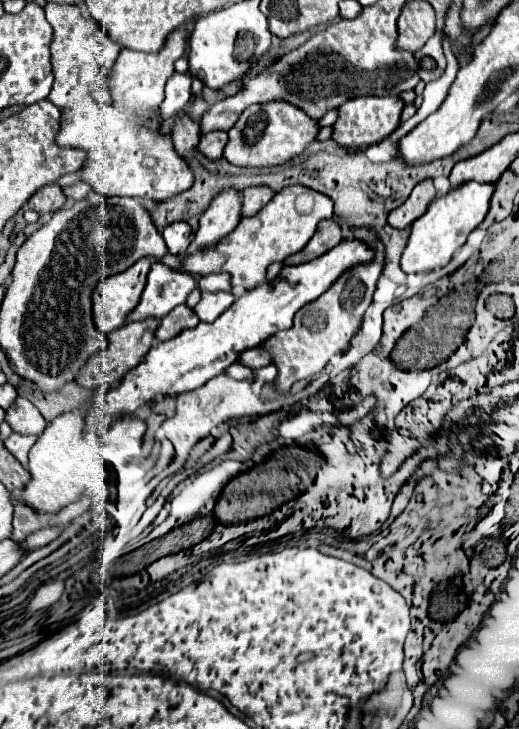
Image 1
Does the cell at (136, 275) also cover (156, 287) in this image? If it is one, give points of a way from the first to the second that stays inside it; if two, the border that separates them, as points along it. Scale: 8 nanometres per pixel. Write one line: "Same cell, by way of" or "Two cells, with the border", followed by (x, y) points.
Two cells, with the border (124, 325), (129, 312), (140, 302), (153, 260)

